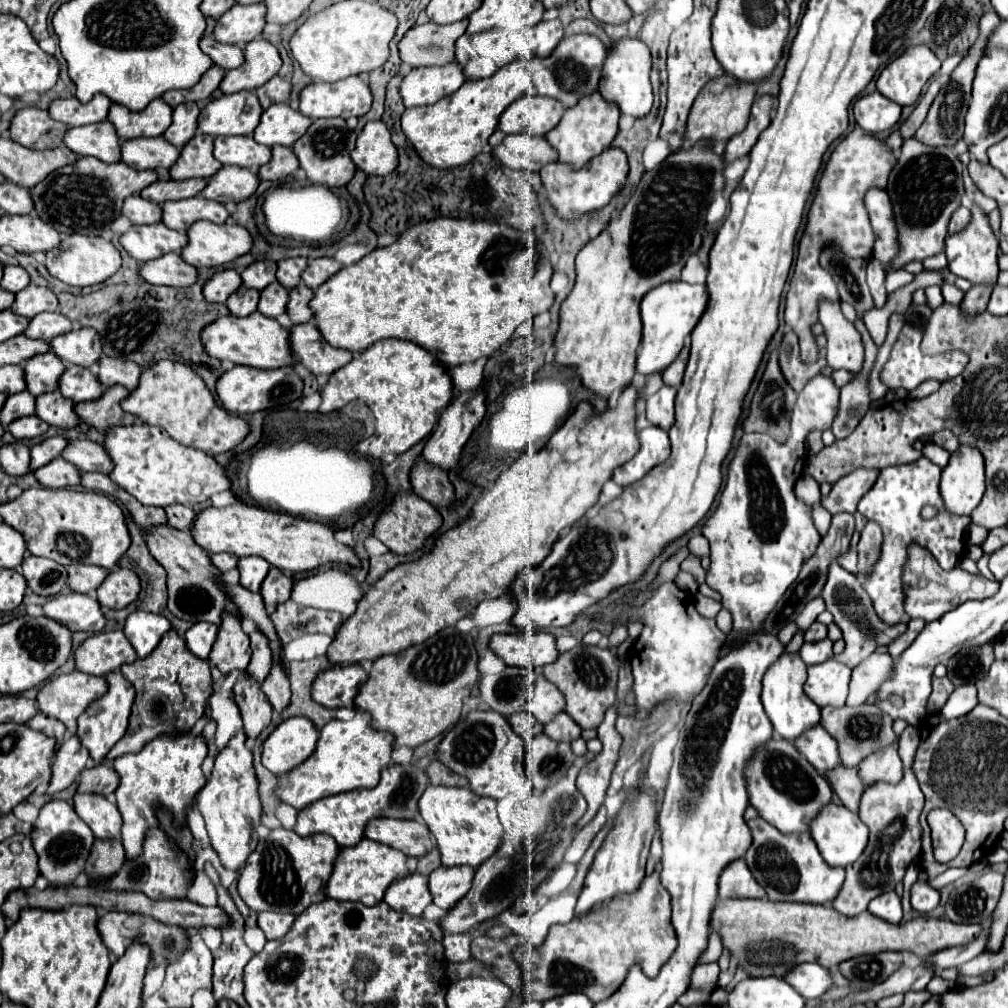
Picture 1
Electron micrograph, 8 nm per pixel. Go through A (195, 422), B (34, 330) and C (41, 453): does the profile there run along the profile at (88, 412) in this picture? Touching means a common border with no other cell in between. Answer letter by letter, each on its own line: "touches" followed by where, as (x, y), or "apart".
A: touches (126, 411)
B: apart
C: apart

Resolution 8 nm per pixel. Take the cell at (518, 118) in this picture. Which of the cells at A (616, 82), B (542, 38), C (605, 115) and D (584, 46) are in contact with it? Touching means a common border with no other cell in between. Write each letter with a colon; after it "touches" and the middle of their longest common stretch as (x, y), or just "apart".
A: apart
B: apart
C: touches (558, 123)
D: touches (552, 98)

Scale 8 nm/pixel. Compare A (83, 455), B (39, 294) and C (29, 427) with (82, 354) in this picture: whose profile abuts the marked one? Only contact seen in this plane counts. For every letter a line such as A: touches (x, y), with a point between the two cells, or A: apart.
A: apart
B: apart
C: apart

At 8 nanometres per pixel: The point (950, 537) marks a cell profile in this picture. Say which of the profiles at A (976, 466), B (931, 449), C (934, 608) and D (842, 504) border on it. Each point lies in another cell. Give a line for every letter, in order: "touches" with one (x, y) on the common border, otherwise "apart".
A: touches (943, 500)
B: touches (931, 461)
C: touches (904, 567)
D: touches (867, 490)

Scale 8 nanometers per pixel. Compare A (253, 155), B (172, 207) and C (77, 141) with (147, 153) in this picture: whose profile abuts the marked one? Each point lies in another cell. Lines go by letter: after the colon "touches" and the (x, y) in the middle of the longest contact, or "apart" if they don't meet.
A: apart
B: apart
C: touches (120, 151)

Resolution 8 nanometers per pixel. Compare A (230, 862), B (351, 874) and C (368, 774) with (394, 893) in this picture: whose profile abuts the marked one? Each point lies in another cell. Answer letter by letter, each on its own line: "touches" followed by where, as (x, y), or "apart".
A: apart
B: touches (392, 883)
C: apart

